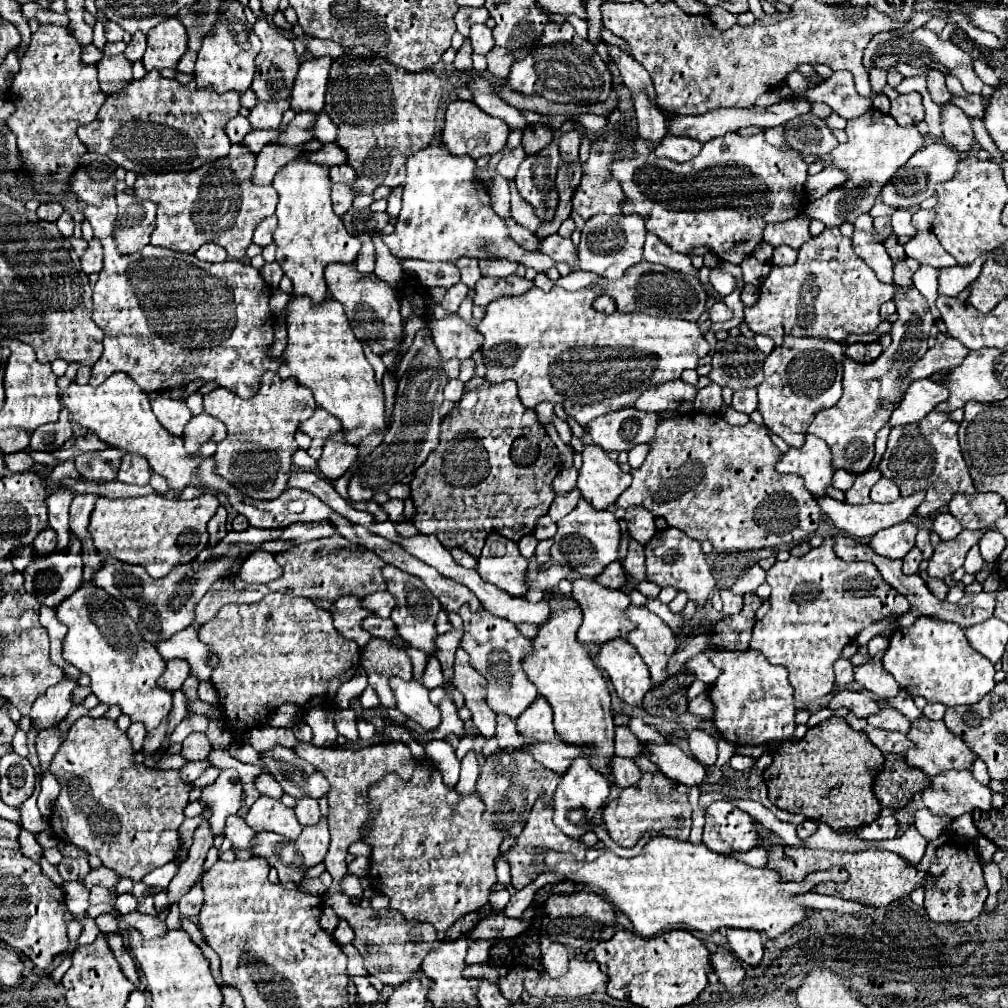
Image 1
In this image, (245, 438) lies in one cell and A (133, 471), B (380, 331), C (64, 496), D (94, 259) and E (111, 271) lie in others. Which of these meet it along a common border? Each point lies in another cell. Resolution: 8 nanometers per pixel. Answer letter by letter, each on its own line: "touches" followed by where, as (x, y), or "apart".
A: apart
B: apart
C: apart
D: apart
E: touches (257, 390)

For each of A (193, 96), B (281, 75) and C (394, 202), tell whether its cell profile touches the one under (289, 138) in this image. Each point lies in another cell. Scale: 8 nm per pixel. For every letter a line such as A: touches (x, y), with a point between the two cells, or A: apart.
A: apart
B: apart
C: apart

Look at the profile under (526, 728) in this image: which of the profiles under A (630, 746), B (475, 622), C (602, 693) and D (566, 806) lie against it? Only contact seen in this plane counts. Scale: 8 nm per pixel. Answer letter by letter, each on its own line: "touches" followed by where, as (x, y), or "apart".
A: apart
B: touches (527, 708)
C: touches (552, 714)
D: apart

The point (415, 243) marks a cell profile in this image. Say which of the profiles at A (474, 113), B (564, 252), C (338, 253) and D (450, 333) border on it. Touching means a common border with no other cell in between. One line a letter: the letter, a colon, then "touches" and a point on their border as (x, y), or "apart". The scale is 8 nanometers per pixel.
A: touches (457, 155)
B: touches (547, 255)
C: apart
D: apart

